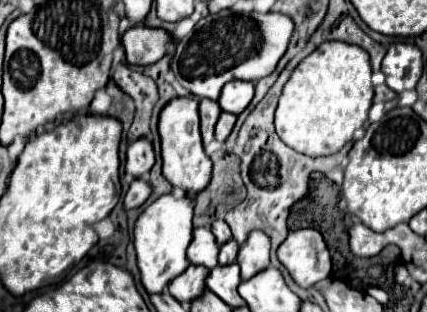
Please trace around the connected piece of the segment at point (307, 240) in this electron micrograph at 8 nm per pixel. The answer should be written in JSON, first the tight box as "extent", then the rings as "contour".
{"extent":[277,228,331,288],"contour":[[[313,228],[291,232],[277,250],[279,262],[301,288],[311,288],[331,274],[331,256],[323,236]]]}

